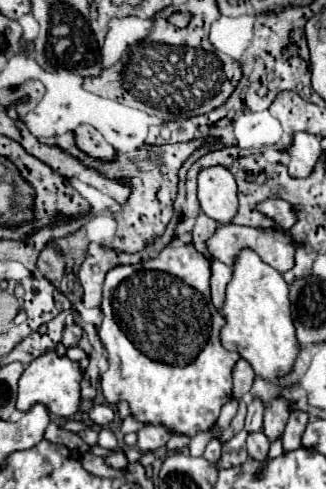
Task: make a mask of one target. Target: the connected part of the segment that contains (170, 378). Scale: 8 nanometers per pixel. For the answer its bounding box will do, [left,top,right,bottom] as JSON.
[99,244,241,436]

